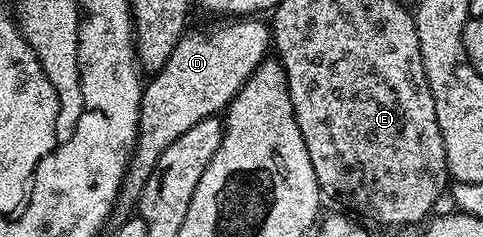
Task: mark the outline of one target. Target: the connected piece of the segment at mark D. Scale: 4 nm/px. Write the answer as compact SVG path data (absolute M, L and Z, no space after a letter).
M224 17L213 27L204 27L201 31L185 30L184 36L174 45L166 65L162 65L160 71L151 76L152 80L144 83L144 92L140 102L140 133L136 136L136 145L130 152L128 167L124 170L124 180L120 186L120 193L116 197L115 214L120 217L128 217L137 210L140 202L140 194L150 177L150 173L156 168L158 157L166 149L166 145L174 145L190 125L198 125L198 121L219 116L227 108L228 104L246 85L250 73L258 69L262 60L269 58L270 48L273 46L272 33L267 22L263 23L260 17Z

